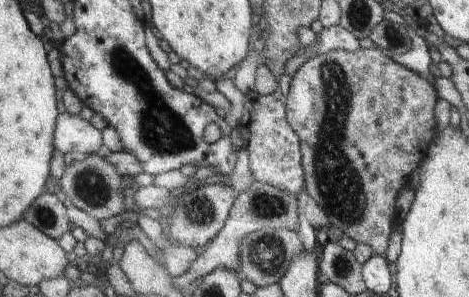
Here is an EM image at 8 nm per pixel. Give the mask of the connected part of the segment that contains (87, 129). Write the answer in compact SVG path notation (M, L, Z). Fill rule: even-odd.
M61 111L54 129L54 147L62 154L77 151L83 155L104 153L102 131L79 115Z

